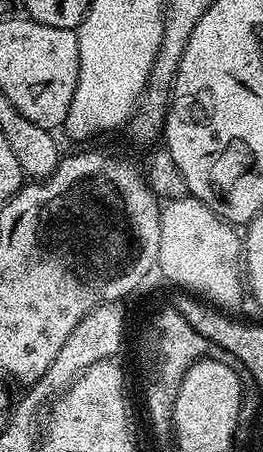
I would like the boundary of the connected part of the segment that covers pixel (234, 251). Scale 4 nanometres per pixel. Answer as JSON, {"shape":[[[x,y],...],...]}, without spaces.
{"shape":[[[188,196],[168,201],[162,207],[157,270],[180,291],[194,294],[224,312],[235,312],[243,302],[243,294],[245,298],[242,252],[240,231],[201,200]]]}

